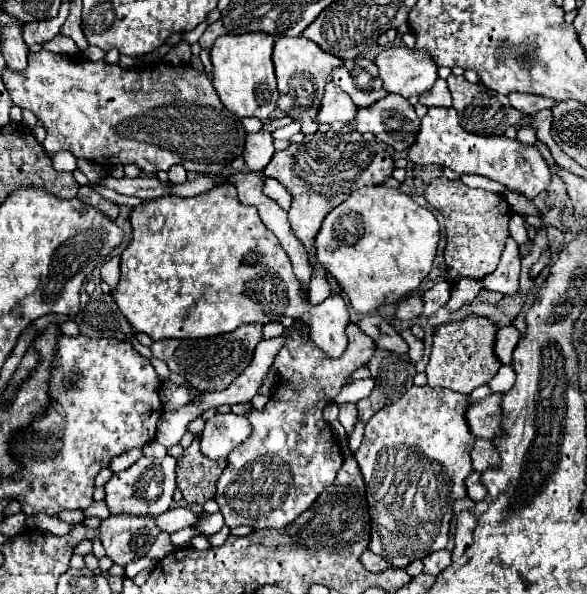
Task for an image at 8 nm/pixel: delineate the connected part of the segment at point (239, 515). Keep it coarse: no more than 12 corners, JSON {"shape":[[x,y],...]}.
{"shape":[[295,321],[281,383],[229,453],[227,527],[287,527],[333,483],[323,409],[377,347],[323,357]]}

